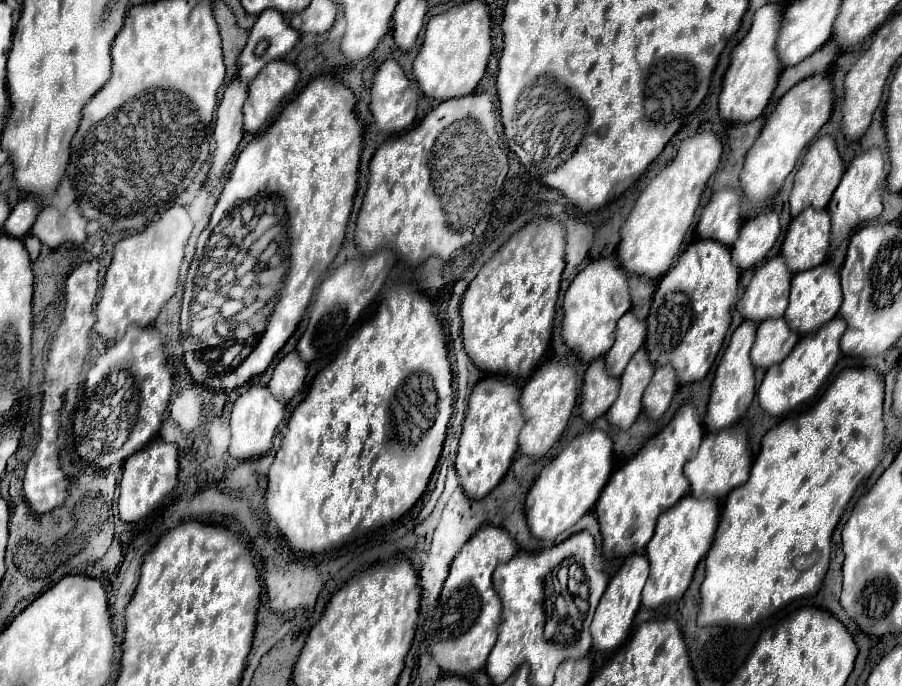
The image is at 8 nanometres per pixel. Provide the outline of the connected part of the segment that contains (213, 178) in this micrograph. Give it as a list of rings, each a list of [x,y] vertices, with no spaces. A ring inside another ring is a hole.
[[[231,80],[223,92],[223,98],[217,108],[217,124],[215,124],[215,152],[211,158],[211,170],[207,176],[207,184],[215,184],[223,174],[225,166],[233,158],[241,138],[243,138],[243,114],[241,108],[247,100],[247,84],[241,80]]]

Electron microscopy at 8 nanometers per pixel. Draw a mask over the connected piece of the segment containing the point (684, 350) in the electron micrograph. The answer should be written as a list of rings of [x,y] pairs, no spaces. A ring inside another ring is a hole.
[[[717,240],[693,242],[679,256],[677,264],[661,278],[655,290],[647,318],[647,350],[651,352],[649,360],[657,366],[671,364],[677,372],[679,384],[703,380],[713,366],[729,330],[731,308],[737,296],[737,282],[739,268],[731,260],[729,246],[723,246]],[[663,332],[669,332],[671,336],[669,348],[663,346]],[[661,354],[671,358],[659,358]]]

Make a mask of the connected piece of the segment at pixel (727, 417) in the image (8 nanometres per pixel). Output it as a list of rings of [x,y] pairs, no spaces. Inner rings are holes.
[[[743,320],[743,324],[731,336],[731,342],[717,366],[713,388],[711,388],[711,400],[709,400],[707,418],[705,418],[709,432],[719,432],[723,428],[737,424],[737,420],[745,414],[745,410],[749,408],[755,396],[755,368],[749,360],[749,352],[755,336],[757,336],[757,324],[753,324],[751,320]]]

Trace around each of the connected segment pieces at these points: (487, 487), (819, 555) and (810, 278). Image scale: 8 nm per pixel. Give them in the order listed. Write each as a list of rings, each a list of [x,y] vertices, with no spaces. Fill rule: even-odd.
[[[491,374],[481,378],[469,396],[455,466],[465,494],[473,500],[485,498],[503,480],[517,454],[517,438],[523,428],[519,394],[521,388],[515,382],[505,380],[505,376]]]
[[[863,366],[863,368],[847,368],[843,372],[837,374],[837,378],[829,384],[829,388],[825,390],[825,394],[821,396],[821,400],[811,408],[807,410],[805,414],[797,416],[797,418],[789,418],[781,424],[777,424],[775,428],[771,428],[763,442],[761,442],[761,452],[759,456],[755,458],[755,464],[751,468],[751,476],[749,480],[741,486],[741,488],[735,488],[727,500],[725,500],[725,508],[723,508],[723,514],[721,514],[721,522],[719,522],[719,528],[715,532],[715,542],[705,558],[705,580],[701,584],[701,610],[699,610],[699,626],[731,626],[735,622],[741,622],[741,624],[753,624],[755,620],[759,620],[761,616],[765,614],[771,614],[775,612],[777,608],[789,604],[791,600],[795,598],[801,598],[801,596],[813,596],[821,582],[823,582],[823,576],[829,568],[829,554],[831,554],[831,534],[841,518],[841,514],[845,512],[845,506],[847,502],[853,498],[857,486],[881,464],[883,460],[883,454],[885,454],[885,422],[883,422],[883,376],[875,370],[875,368],[869,368],[869,366]]]
[[[823,262],[821,266],[805,272],[797,272],[791,280],[791,294],[789,294],[789,306],[785,310],[785,320],[789,322],[789,328],[797,334],[811,334],[817,332],[823,324],[833,320],[841,306],[841,286],[839,286],[839,268],[835,268],[829,262]]]

